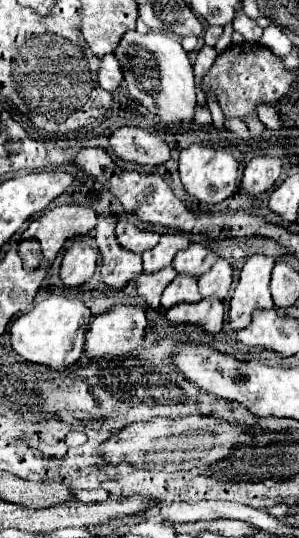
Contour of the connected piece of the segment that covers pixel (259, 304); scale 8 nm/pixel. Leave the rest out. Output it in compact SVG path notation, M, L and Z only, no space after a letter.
M252 256L244 264L234 296L230 300L230 326L234 332L244 330L250 324L252 312L274 308L268 288L272 266L274 258L268 256Z

